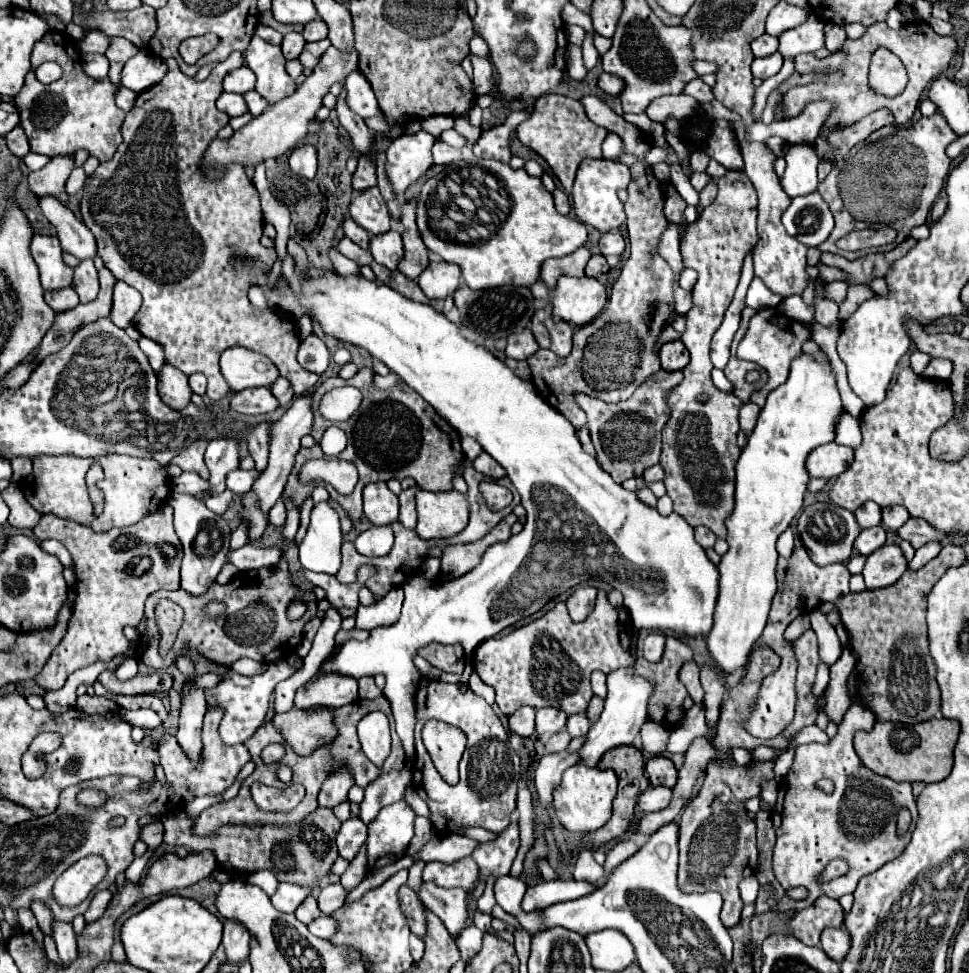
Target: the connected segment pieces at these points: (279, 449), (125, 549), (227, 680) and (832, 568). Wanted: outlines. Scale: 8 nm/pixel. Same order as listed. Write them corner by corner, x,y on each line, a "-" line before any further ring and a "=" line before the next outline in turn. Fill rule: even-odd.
304,394
304,396
298,396
294,398
292,406
288,408
288,412
272,424
272,440
270,440
270,462
268,462
268,468
262,472
262,476
254,482
252,486
252,494
258,498
258,506
260,510
264,512
266,516
266,522
268,522
268,512
270,508
280,500
282,496
282,490
284,490
284,484
288,480
288,474
294,466
294,456
296,452
300,450
300,438
310,434
310,428
312,428
312,412
310,412
310,394
=
168,504
134,526
114,528
102,534
72,520
44,514
34,526
34,534
38,540
54,538
62,542
74,560
76,602
72,606
68,632
36,676
42,688
60,690
74,670
94,662
110,662
114,656
128,652
130,640
124,638
122,628
140,624
146,596
156,590
180,588
178,568
182,562
182,544
176,538
174,510
-
146,558
150,558
150,566
=
278,660
278,662
270,664
270,668
264,674
250,676
250,678
240,676
234,670
230,670
228,674
224,674
224,680
218,686
204,690
208,704
216,704
216,706
222,706
226,710
218,729
224,744
228,744
228,746
244,744
254,734
254,728
262,726
264,716
266,716
268,706
270,706
270,694
272,694
274,686
280,680
286,680
288,676
292,676
292,672
294,670
284,660
=
802,546
796,548
794,554
788,558
788,568
786,568
786,574
780,578
778,594
774,596
772,610
770,610
770,616
768,616
768,624
766,624
764,632
762,632
762,636
758,638
756,646
766,644
766,646
774,648
776,652
780,652
782,660
786,660
786,664
796,664
796,658
794,658
794,652
790,650
790,644
782,638
786,626
798,614
804,614
804,612
816,608
818,604
838,600
840,596
846,596
850,592
848,590
848,580
850,580
850,572
848,572
848,568
844,564
830,564
826,568
820,568
810,560
808,552

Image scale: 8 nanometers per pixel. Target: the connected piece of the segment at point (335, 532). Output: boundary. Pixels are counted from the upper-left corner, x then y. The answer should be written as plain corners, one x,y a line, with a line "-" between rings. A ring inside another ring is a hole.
316,504
300,548
300,564
312,572
336,574
340,568
342,532
338,514
326,504

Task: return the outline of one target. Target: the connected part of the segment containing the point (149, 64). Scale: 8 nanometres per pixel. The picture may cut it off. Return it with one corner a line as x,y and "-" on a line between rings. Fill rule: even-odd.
140,50
134,58
130,58
122,70
122,84
136,94
148,90
158,84
166,74
166,64
160,58
148,54
148,50

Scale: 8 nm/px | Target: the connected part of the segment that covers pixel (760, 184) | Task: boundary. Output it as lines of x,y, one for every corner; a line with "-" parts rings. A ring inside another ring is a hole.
754,176
754,188
758,192
758,244
754,248
754,276
760,278
772,292
779,292
784,298
802,294
808,284
806,274
806,252
808,248
794,240
782,228
782,212
790,206
790,196
782,192
780,176

